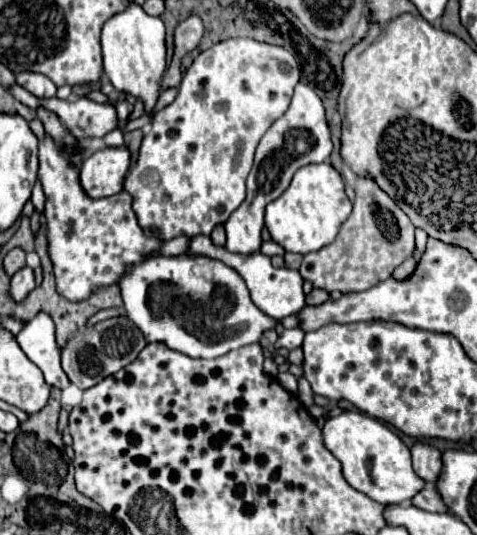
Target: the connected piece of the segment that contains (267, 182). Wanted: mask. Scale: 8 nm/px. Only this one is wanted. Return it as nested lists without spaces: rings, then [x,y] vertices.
[[[299,82],[289,110],[279,120],[273,122],[273,126],[263,134],[263,138],[257,146],[255,164],[247,178],[247,198],[225,222],[225,232],[227,232],[225,248],[229,252],[237,252],[237,254],[259,252],[261,244],[263,244],[261,230],[265,226],[265,222],[263,222],[265,206],[271,200],[279,198],[289,188],[293,174],[301,166],[311,164],[311,162],[327,162],[331,150],[333,150],[333,142],[331,142],[329,126],[325,120],[325,106],[313,88]]]

